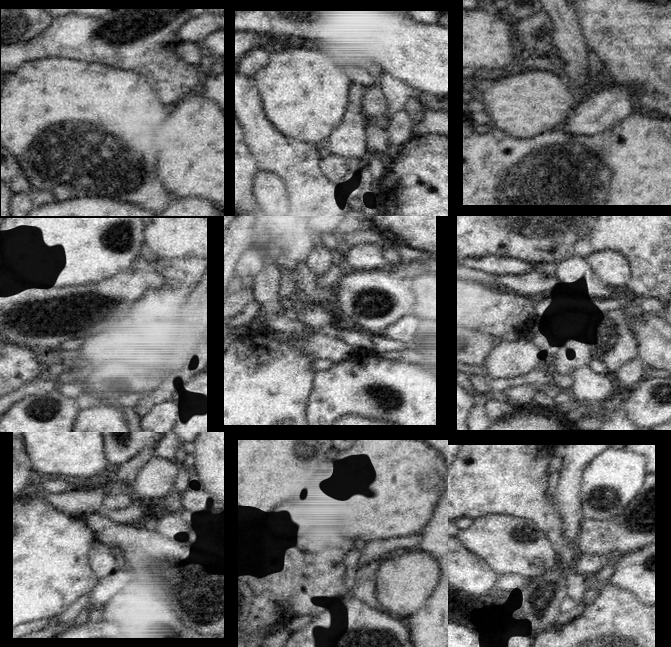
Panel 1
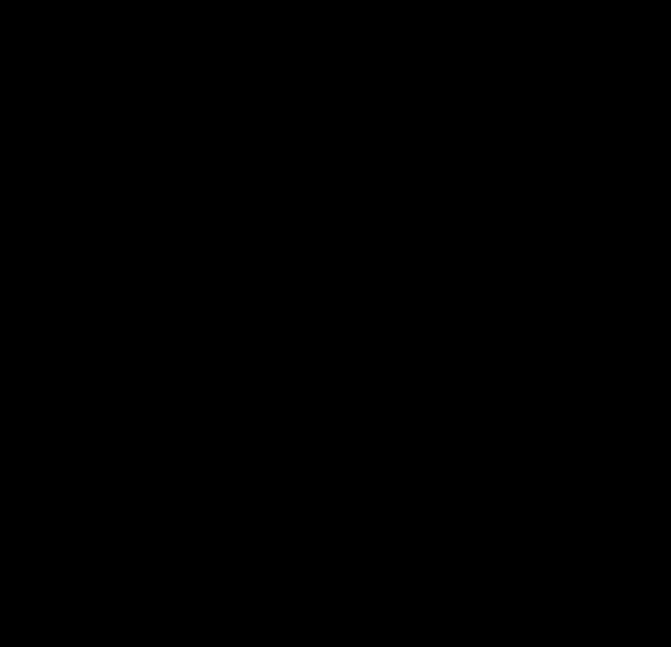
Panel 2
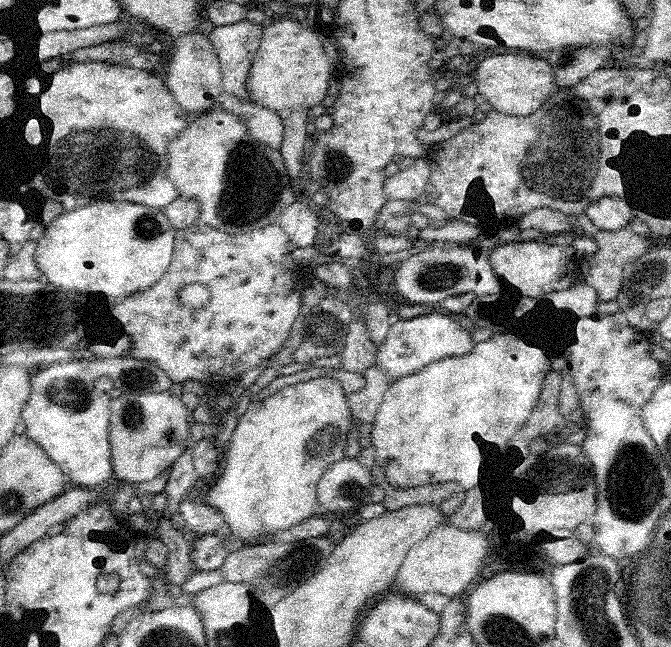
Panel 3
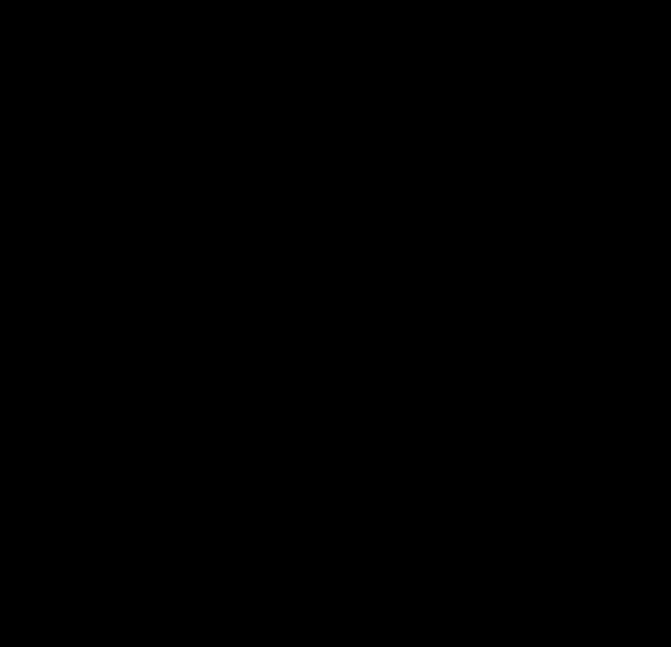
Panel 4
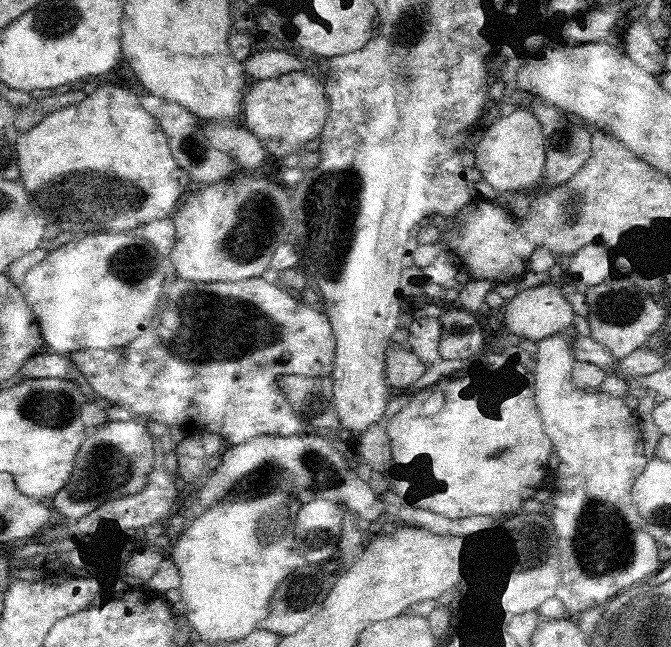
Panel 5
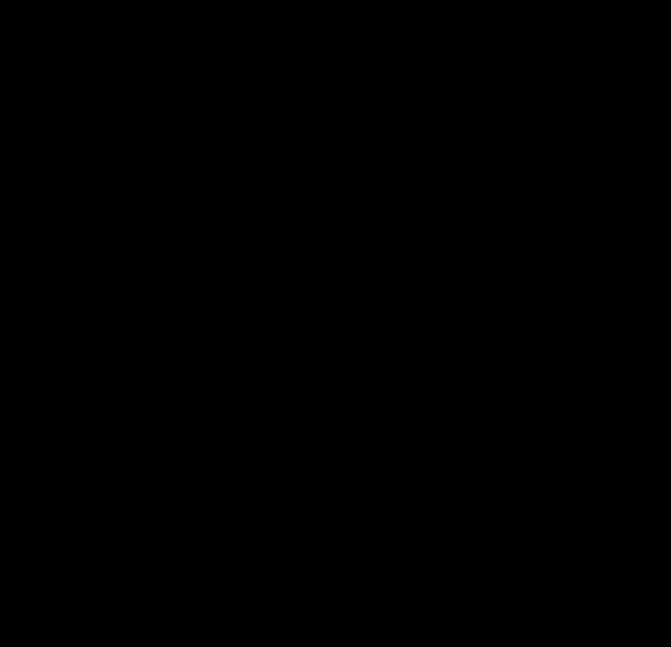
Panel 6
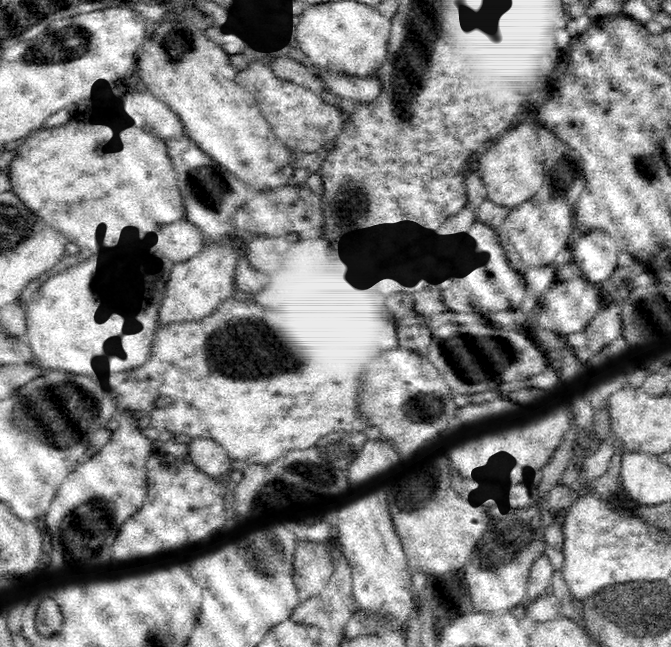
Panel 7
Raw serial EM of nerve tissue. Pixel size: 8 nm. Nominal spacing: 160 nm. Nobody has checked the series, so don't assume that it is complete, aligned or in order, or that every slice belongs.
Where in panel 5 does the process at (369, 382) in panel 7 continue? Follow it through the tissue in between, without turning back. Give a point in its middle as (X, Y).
(423, 337)

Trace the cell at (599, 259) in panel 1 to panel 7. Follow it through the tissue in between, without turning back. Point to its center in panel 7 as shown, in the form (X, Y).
(595, 256)

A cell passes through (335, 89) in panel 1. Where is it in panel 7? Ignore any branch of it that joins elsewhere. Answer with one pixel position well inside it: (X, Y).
(299, 118)

